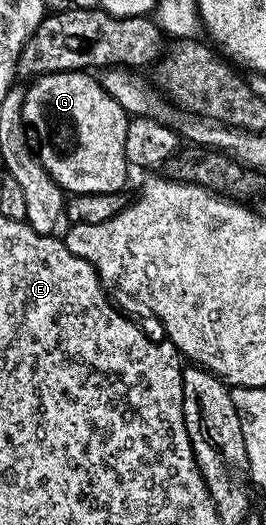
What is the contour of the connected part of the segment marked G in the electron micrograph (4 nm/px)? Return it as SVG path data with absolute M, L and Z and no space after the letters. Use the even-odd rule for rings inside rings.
M57 71L39 75L24 91L22 121L26 125L26 138L30 140L40 165L48 169L52 181L56 181L63 192L70 195L84 193L121 192L126 183L128 164L124 153L124 137L128 116L102 87L93 74L85 71Z

